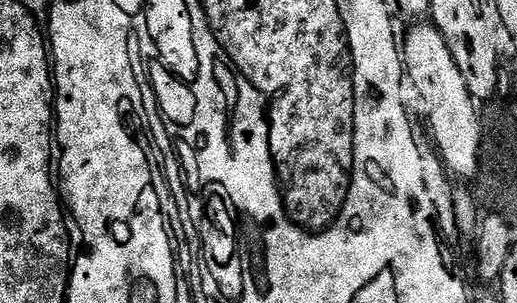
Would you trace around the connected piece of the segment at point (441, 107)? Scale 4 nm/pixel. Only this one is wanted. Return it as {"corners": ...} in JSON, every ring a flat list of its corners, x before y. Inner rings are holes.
{"corners":[[418,22,413,26,415,27,406,36,406,42,403,41,402,44,405,75,418,92,432,138,445,166,454,175,470,180,476,166,474,157,478,141,475,99,469,96,466,82,435,25]]}

